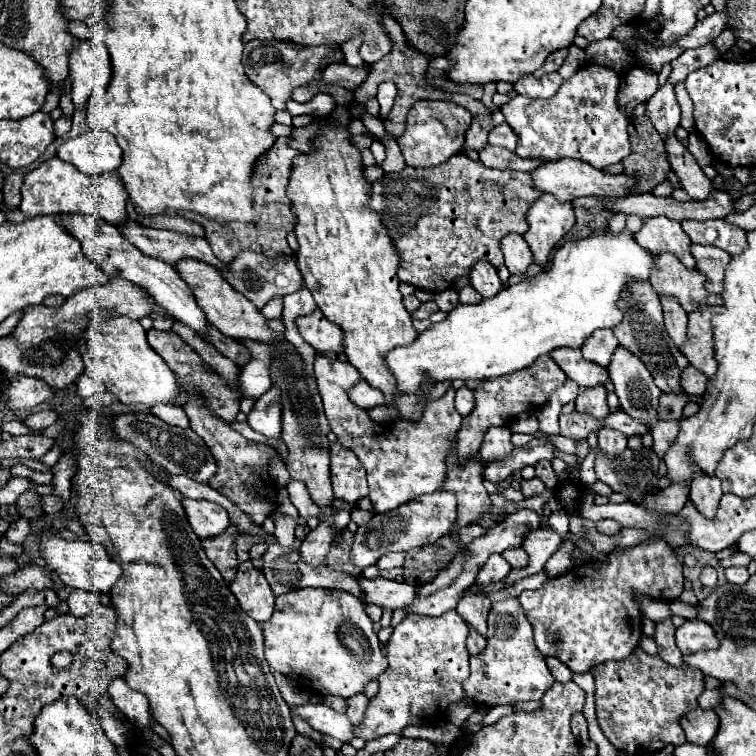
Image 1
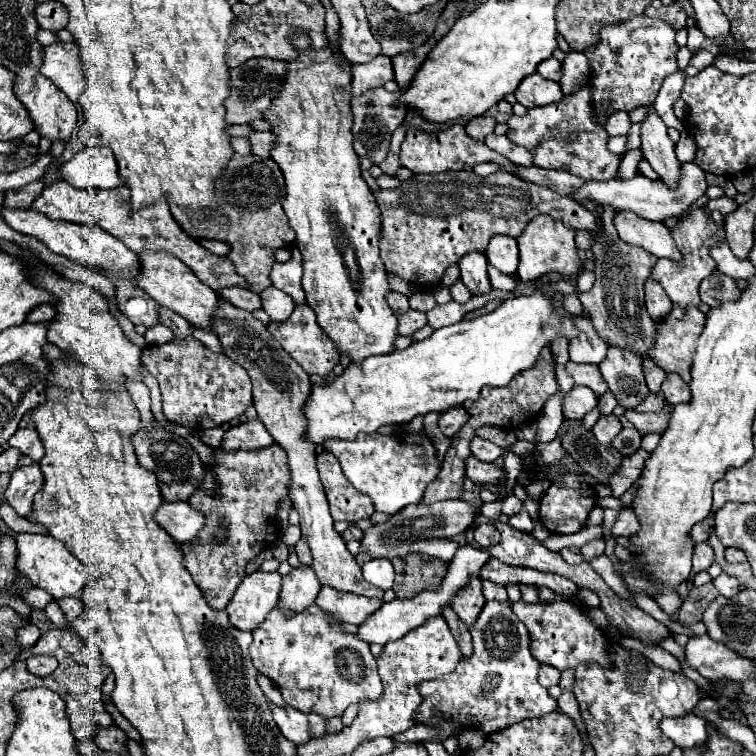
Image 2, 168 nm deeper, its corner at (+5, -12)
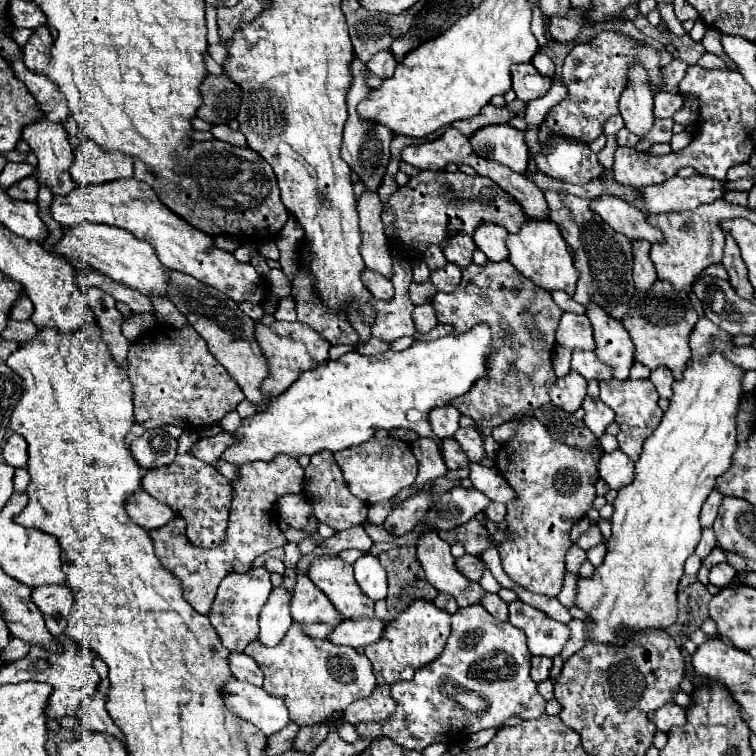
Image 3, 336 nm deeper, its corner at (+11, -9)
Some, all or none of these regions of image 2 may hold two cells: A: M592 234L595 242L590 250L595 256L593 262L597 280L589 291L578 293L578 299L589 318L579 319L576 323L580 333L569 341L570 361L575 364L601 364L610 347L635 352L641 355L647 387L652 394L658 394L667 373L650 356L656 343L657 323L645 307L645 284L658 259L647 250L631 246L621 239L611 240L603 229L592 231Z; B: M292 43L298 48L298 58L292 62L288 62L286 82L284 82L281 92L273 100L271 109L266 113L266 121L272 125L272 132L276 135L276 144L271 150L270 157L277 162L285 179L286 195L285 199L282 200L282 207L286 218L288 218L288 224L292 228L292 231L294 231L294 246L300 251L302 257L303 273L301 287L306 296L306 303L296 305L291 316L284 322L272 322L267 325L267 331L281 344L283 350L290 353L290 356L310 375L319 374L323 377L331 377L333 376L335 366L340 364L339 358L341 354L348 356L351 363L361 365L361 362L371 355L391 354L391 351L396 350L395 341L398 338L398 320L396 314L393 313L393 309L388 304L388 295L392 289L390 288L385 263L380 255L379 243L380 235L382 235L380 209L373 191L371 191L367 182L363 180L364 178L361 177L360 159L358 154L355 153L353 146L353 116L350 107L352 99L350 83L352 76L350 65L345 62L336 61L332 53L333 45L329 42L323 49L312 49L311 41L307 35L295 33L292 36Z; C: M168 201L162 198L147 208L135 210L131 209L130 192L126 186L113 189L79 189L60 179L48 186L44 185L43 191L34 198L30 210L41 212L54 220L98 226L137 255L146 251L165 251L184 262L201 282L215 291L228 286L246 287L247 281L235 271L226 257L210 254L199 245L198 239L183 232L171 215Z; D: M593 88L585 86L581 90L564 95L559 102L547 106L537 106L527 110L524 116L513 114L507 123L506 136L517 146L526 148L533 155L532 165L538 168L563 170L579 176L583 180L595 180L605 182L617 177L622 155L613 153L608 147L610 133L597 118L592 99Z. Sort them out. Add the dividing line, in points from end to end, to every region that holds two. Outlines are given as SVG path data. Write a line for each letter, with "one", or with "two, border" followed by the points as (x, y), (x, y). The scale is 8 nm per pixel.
A: two, border (589, 318), (594, 329), (610, 346)
B: two, border (306, 303), (314, 313), (318, 326), (340, 354)
C: one
D: one

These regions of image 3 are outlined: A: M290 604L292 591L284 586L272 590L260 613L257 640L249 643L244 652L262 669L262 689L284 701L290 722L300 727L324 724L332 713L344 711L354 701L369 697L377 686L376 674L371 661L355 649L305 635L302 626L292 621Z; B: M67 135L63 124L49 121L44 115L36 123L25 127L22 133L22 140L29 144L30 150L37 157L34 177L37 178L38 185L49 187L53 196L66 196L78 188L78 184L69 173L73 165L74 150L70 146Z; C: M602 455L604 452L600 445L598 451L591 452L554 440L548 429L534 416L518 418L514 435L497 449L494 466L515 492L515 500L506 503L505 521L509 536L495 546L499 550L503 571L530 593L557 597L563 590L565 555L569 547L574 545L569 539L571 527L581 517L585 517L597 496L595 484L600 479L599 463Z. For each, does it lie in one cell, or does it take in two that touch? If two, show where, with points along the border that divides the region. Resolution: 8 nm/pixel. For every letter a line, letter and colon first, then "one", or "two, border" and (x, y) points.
A: two, border (294, 622), (276, 645), (266, 647), (257, 640)
B: one
C: one

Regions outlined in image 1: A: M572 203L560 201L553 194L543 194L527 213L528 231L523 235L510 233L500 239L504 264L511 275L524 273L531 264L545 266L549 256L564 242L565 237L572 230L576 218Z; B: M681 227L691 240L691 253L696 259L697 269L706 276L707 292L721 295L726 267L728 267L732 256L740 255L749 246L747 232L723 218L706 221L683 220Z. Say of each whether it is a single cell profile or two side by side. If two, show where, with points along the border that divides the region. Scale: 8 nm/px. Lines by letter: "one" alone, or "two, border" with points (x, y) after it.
A: two, border (523, 235), (529, 249), (533, 262)
B: two, border (691, 243), (720, 247), (731, 256)

